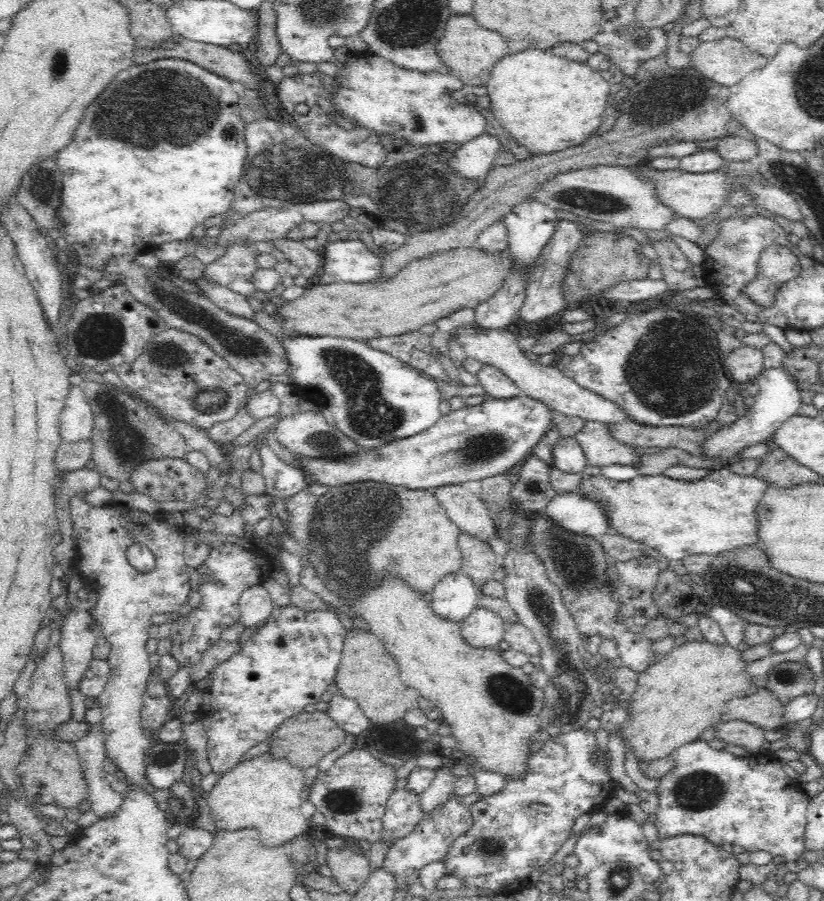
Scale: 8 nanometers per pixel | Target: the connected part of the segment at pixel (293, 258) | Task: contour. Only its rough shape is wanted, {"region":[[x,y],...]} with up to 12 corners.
{"region":[[286,238],[271,242],[312,281],[322,268],[320,250]]}

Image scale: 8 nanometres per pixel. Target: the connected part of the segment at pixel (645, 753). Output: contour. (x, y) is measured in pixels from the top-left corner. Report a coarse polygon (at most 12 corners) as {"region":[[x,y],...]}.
{"region":[[674,646],[639,674],[624,748],[669,759],[757,692],[741,647]]}

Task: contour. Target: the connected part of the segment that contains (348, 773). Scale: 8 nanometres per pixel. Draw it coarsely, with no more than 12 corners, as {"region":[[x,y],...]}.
{"region":[[352,750],[308,799],[330,836],[381,840],[396,768]]}

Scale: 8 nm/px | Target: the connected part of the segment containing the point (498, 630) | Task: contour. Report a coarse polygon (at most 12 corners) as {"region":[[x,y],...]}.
{"region":[[476,607],[459,622],[466,644],[497,648],[505,622]]}

